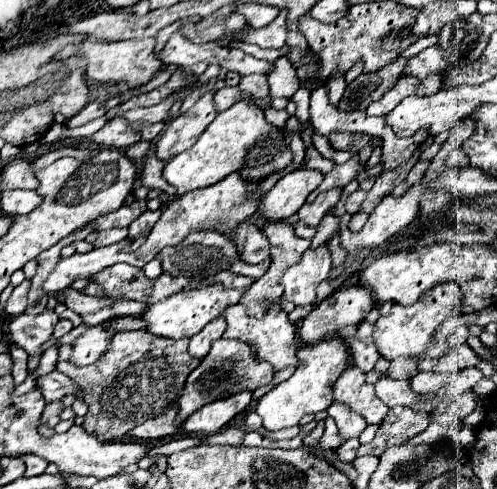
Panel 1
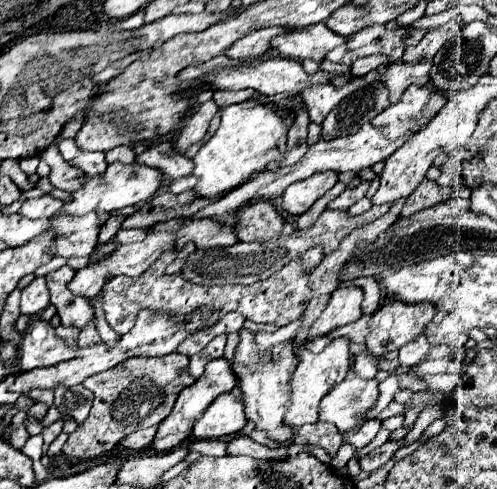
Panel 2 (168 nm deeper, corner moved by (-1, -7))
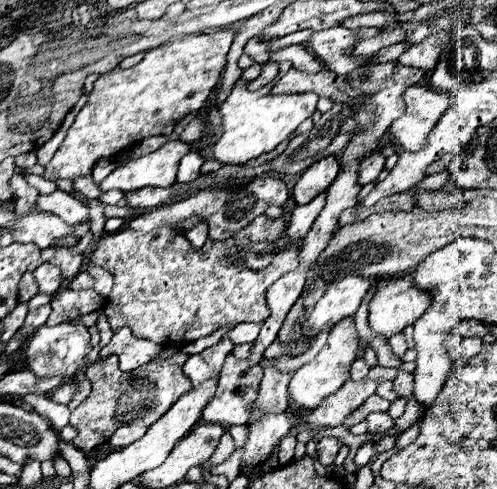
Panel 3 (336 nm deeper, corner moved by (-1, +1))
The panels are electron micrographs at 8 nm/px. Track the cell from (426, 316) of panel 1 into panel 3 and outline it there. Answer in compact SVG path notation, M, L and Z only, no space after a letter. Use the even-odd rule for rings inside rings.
M401 276L401 278L385 278L377 282L377 292L373 294L369 302L369 326L377 332L383 334L385 338L401 332L405 326L411 326L417 318L423 316L423 312L431 304L431 294L423 292L413 284L413 276Z

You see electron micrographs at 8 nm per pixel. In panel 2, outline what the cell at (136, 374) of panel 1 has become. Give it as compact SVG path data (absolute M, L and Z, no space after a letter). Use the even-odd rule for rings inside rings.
M179 352L155 358L133 356L111 370L89 376L83 386L95 394L93 408L89 418L79 424L73 434L69 434L69 440L63 446L63 454L69 458L97 458L113 450L115 444L127 434L133 434L139 428L157 426L161 420L165 420L165 416L171 414L179 392L195 382L187 366L189 356Z

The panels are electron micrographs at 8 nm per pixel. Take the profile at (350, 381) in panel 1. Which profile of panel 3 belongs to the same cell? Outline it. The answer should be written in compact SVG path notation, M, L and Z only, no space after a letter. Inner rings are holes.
M379 365L370 369L365 380L347 380L335 394L327 396L315 410L303 416L303 424L311 426L313 430L325 426L339 426L343 424L345 416L361 406L379 386L381 382L393 381L398 371L395 368L385 368Z

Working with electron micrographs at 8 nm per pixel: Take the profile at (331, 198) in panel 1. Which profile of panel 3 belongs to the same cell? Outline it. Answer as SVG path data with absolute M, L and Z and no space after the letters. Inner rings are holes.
M379 150L373 152L371 156L367 156L367 158L361 162L359 182L361 182L361 184L373 182L373 180L379 176L379 172L383 170L383 166L385 166L385 156L383 156Z

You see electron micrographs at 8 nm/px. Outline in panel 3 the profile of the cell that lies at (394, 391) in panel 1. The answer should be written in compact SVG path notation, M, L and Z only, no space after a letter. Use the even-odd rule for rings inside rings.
M373 394L373 396L369 396L355 412L351 412L347 418L345 418L345 426L353 426L353 424L359 424L359 422L363 422L371 412L387 412L389 410L389 402L387 400L383 400L381 396L377 396L377 394Z

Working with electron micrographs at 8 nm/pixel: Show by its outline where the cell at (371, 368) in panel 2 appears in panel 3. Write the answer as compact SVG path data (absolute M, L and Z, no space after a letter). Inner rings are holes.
M359 358L359 360L355 360L353 366L351 366L351 380L363 380L363 378L367 376L367 372L369 372L367 362L365 362L363 358Z

